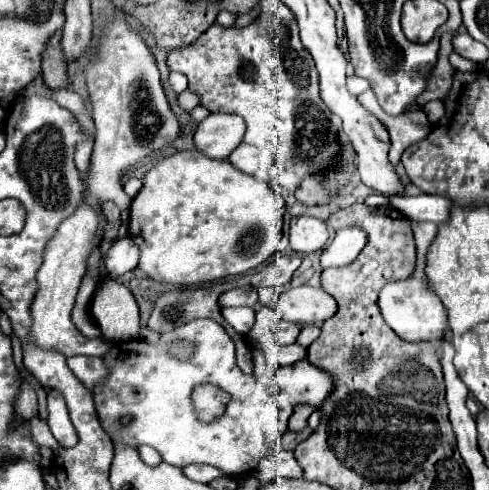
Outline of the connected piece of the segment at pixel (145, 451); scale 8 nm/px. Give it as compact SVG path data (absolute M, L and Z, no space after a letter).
M143 445L143 447L139 447L137 449L139 451L139 457L147 463L147 465L159 465L163 459L161 459L161 455L155 451L155 449L151 449L151 447L147 447L147 445Z

